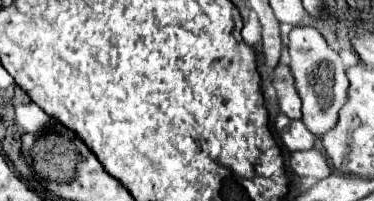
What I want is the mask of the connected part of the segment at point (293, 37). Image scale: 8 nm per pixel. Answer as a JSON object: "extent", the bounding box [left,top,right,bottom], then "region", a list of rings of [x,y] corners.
{"extent":[289,28,347,138],"region":[[[293,28],[289,34],[289,56],[291,72],[295,76],[297,92],[303,100],[303,122],[317,136],[323,138],[323,132],[329,132],[337,126],[339,108],[347,102],[347,68],[337,52],[333,52],[325,38],[315,28]]]}

